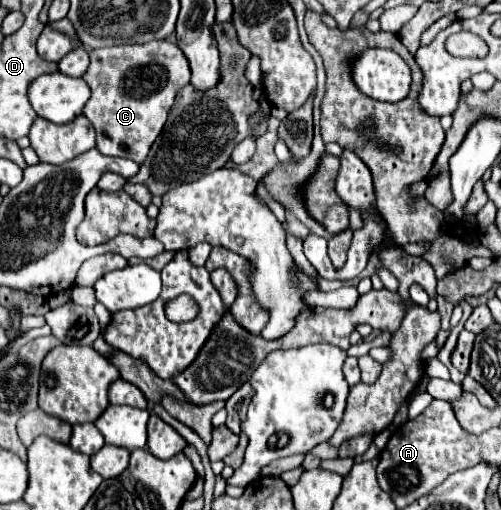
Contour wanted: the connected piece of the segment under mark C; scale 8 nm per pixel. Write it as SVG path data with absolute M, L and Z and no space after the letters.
M169 41L115 45L91 51L91 63L83 79L91 87L91 99L83 115L95 127L97 149L109 157L143 163L167 121L177 91L189 83L189 63L183 51Z

